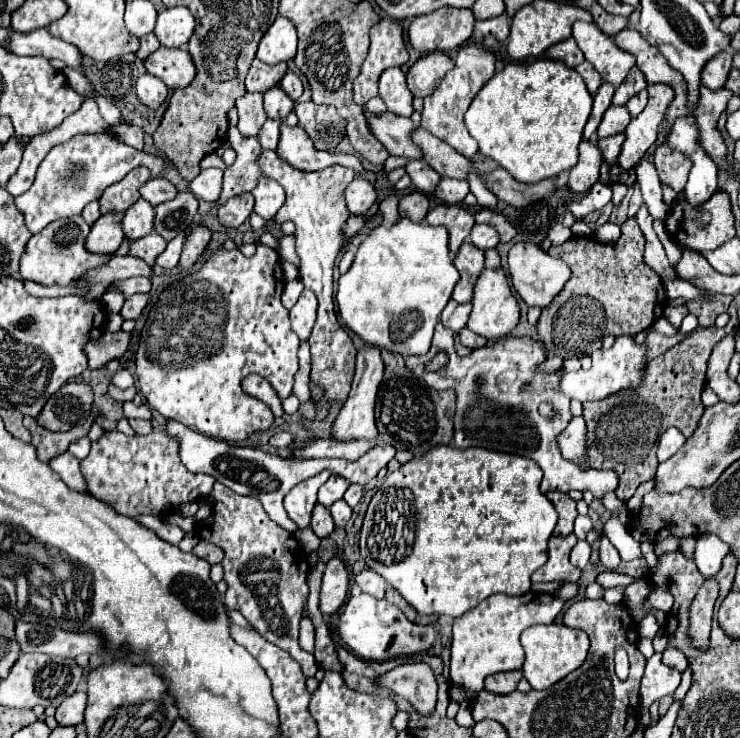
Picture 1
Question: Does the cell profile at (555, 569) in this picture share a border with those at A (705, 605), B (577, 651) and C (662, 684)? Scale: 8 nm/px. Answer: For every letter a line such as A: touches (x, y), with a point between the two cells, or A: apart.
A: apart
B: apart
C: apart

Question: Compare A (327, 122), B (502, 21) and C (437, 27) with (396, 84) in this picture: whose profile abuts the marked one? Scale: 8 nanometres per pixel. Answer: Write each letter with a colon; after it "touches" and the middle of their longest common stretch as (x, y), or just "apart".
A: apart
B: apart
C: apart

